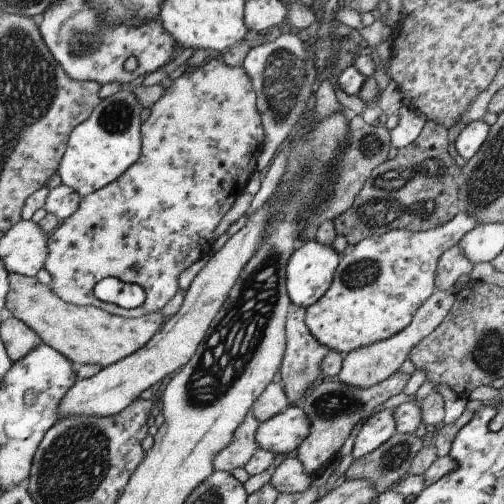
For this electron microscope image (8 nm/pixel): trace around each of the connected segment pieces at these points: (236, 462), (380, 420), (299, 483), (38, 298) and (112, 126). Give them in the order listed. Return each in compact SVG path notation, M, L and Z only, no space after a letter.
M248 413L235 429L231 442L215 455L214 470L231 472L235 468L243 468L247 461L258 449L255 435L259 426L259 421Z
M393 409L379 410L365 421L350 452L353 459L366 456L396 432L393 413Z
M285 458L270 477L270 485L277 493L298 493L307 490L314 475L306 473L301 461L295 458Z
M17 273L8 274L4 307L13 317L35 331L41 343L66 356L73 366L101 365L102 368L141 348L161 326L164 317L160 310L140 317L122 317L91 305L67 303L35 277Z
M117 91L101 99L89 116L68 134L66 147L56 170L61 184L71 187L72 191L82 197L114 181L133 164L140 151L141 109L142 106L131 91Z

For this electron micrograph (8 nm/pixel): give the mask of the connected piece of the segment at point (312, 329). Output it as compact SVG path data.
M459 209L450 221L447 221L444 225L427 229L423 232L407 232L405 229L391 229L378 237L371 237L368 239L360 240L357 244L354 244L347 250L347 252L339 259L339 264L334 270L331 284L329 288L323 293L323 296L314 302L310 307L304 310L304 323L309 329L309 332L315 337L315 340L323 346L327 346L328 349L337 351L342 355L347 354L349 351L356 348L370 345L371 343L389 338L394 334L397 334L400 330L403 330L413 318L414 312L431 296L434 291L434 272L436 269L437 261L439 257L448 249L455 245L458 240L468 231L471 230L478 223L476 220L469 216L469 213L461 212Z

